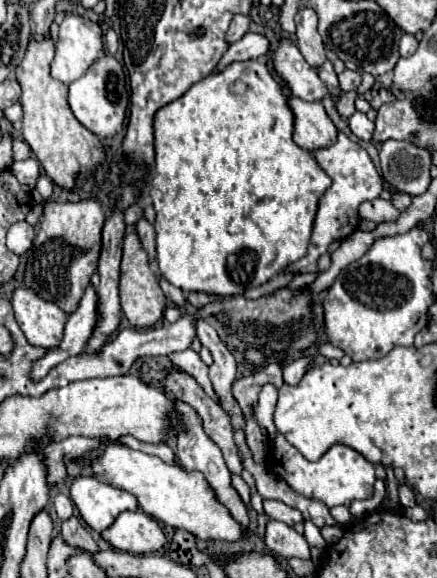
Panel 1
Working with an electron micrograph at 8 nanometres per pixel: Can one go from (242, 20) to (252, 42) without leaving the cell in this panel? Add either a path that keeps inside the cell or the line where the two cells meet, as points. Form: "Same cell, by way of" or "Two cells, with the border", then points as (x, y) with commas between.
Two cells, with the border (229, 44), (236, 43), (236, 41), (242, 39), (242, 37), (244, 37), (244, 35), (246, 35), (247, 32), (249, 32)

